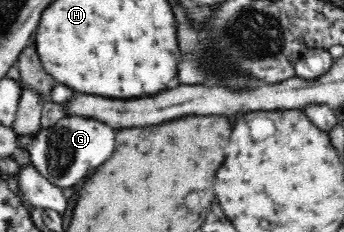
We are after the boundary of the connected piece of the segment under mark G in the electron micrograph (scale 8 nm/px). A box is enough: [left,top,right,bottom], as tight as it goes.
[29,115,115,187]

